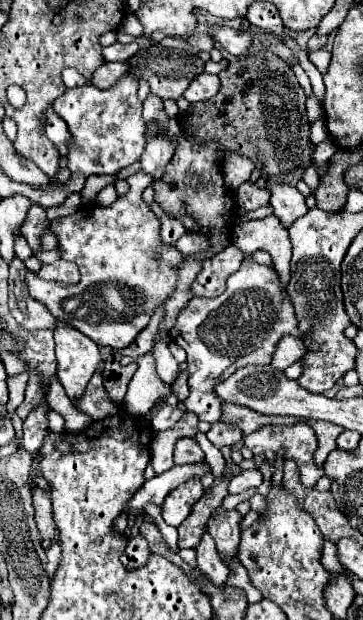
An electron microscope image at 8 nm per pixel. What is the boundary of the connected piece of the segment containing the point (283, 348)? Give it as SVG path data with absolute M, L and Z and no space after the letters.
M291 334L283 336L277 344L277 348L275 348L271 366L279 368L279 370L285 370L291 364L295 364L303 354L305 354L305 346L297 336L291 336Z

